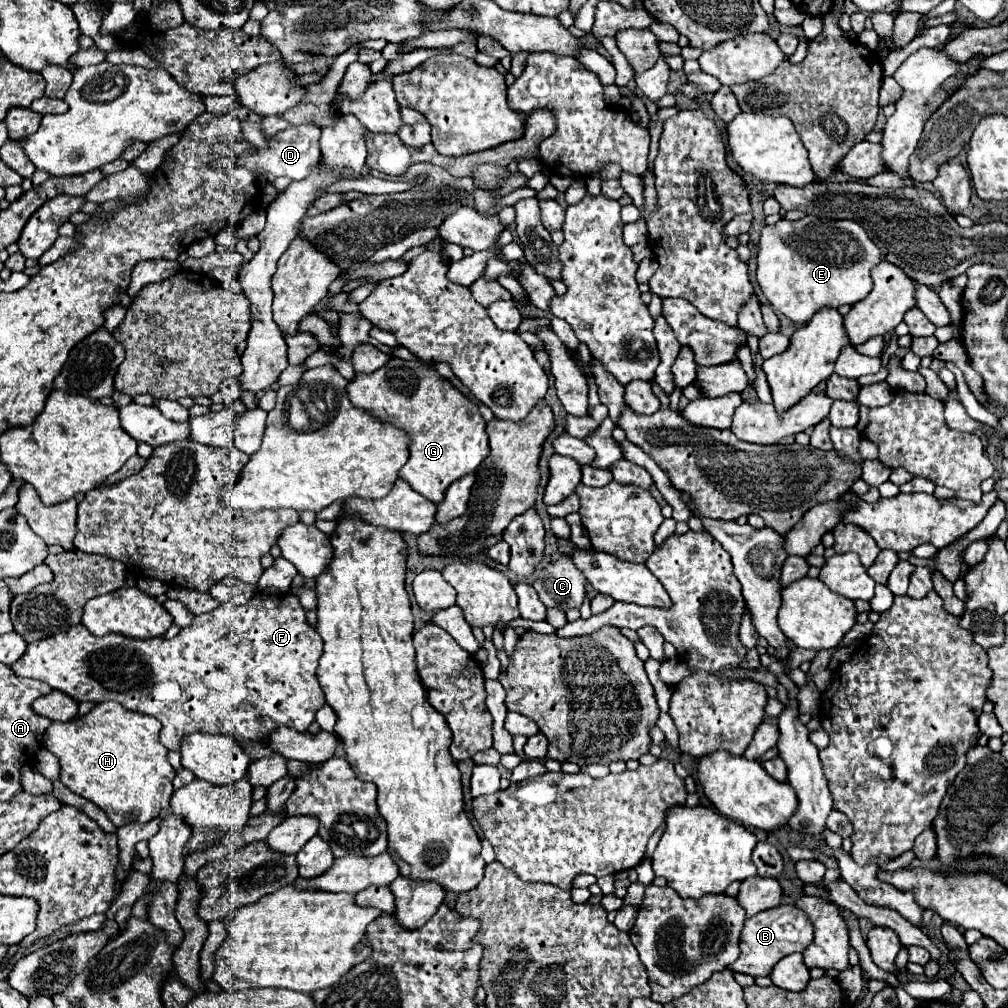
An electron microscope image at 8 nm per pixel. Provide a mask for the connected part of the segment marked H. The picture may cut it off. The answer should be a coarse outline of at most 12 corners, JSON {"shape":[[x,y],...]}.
{"shape":[[97,704],[53,722],[61,782],[119,828],[169,810],[153,716]]}

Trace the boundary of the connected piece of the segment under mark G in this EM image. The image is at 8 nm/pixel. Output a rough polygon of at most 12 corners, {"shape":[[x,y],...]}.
{"shape":[[427,364],[357,374],[355,406],[411,436],[435,504],[489,454],[477,406]]}

